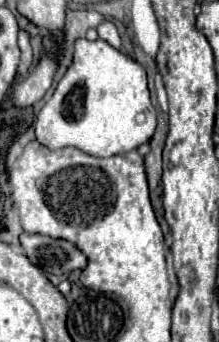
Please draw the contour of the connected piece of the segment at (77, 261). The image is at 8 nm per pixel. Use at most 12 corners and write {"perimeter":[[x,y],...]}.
{"perimeter":[[25,232],[27,258],[61,276],[87,266],[67,240]]}

